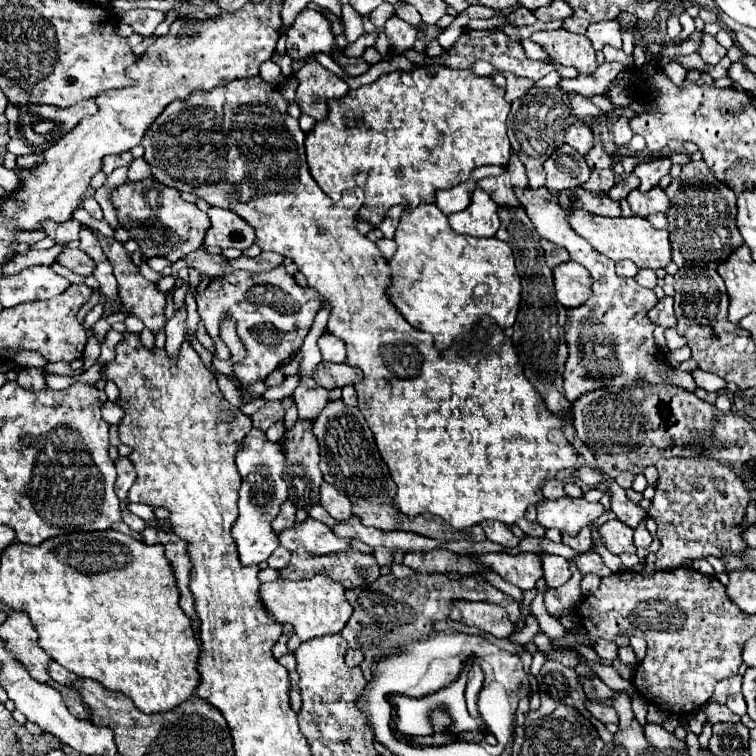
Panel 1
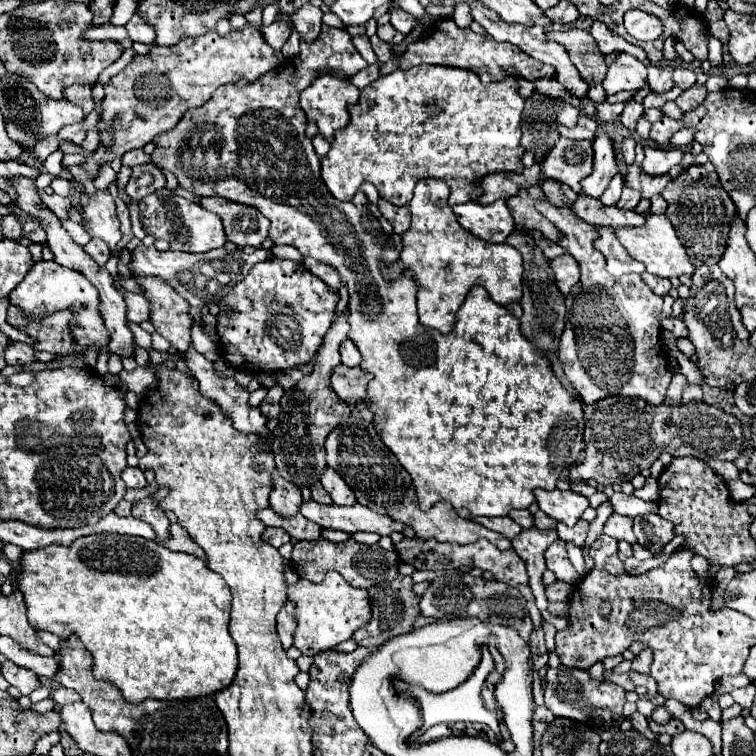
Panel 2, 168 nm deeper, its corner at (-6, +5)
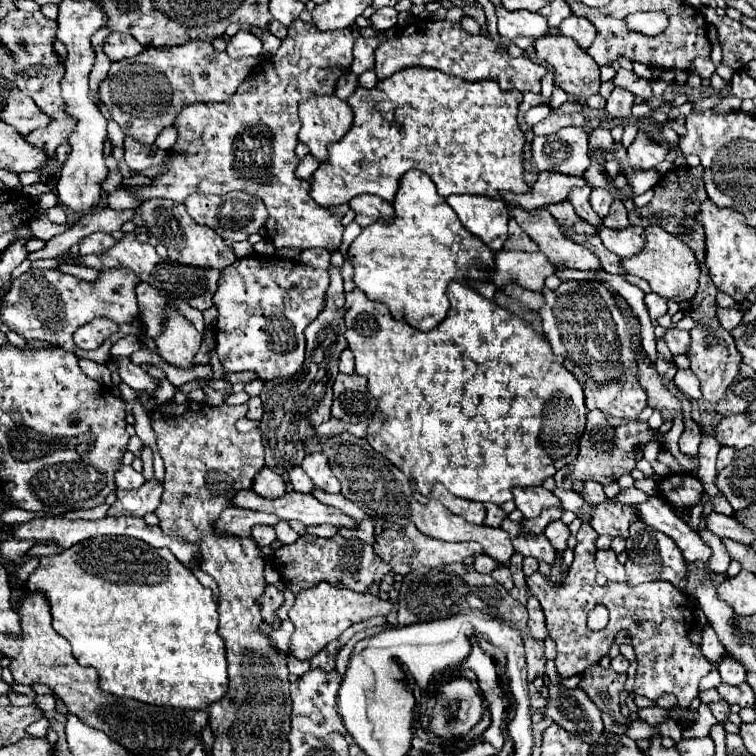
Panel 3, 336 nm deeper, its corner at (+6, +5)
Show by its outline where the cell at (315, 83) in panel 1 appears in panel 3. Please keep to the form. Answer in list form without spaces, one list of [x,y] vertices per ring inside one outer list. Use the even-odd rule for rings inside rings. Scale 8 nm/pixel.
[[[312,94],[312,100],[298,108],[298,116],[302,122],[298,140],[304,142],[310,148],[310,154],[320,162],[328,158],[326,146],[340,140],[348,132],[348,126],[352,126],[352,108],[334,94]]]

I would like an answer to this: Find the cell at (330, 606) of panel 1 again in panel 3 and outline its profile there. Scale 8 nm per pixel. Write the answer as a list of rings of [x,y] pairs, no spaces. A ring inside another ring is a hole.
[[[320,582],[296,594],[294,606],[288,610],[290,622],[294,624],[294,634],[290,638],[290,654],[298,660],[310,660],[314,654],[320,652],[320,648],[336,640],[352,624],[364,622],[372,616],[388,616],[390,610],[392,604],[388,600],[382,600],[372,594],[358,594],[346,588],[332,586],[328,582]]]

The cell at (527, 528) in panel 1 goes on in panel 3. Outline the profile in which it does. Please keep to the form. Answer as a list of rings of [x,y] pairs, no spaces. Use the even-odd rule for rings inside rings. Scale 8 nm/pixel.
[[[486,504],[486,510],[488,510],[488,514],[486,514],[486,526],[500,526],[500,522],[504,520],[504,518],[508,518],[508,514],[500,508],[500,506],[494,506],[494,504]]]

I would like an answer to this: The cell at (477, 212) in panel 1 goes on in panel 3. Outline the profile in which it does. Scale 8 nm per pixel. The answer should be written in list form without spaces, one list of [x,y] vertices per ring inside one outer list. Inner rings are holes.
[[[452,194],[446,198],[446,202],[472,236],[482,240],[494,252],[502,248],[508,236],[506,232],[510,218],[502,200],[472,194]]]

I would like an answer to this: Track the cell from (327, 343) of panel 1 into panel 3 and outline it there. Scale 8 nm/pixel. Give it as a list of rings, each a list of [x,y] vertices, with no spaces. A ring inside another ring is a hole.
[[[348,348],[340,354],[340,372],[344,372],[344,374],[354,372],[354,354]]]

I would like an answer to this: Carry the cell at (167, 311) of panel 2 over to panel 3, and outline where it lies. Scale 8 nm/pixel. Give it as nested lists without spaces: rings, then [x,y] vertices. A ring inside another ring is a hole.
[[[166,306],[164,330],[156,338],[158,354],[172,366],[190,368],[192,358],[202,344],[202,334],[176,308]]]

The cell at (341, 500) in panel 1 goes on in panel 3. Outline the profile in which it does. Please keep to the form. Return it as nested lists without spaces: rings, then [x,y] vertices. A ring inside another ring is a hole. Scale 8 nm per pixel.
[[[322,452],[308,454],[308,458],[304,458],[304,462],[302,462],[302,468],[314,480],[316,488],[320,488],[328,494],[338,494],[340,492],[340,482],[332,476],[328,460],[324,458]]]

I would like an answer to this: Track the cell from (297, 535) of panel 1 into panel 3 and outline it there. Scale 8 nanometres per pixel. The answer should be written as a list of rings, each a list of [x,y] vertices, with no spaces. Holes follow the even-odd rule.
[[[230,506],[230,508],[226,508],[220,514],[220,518],[216,522],[216,530],[220,534],[250,536],[252,526],[256,526],[256,524],[276,526],[278,522],[280,522],[280,518],[276,514],[266,514],[266,512],[256,512],[256,510],[246,510],[246,508]]]

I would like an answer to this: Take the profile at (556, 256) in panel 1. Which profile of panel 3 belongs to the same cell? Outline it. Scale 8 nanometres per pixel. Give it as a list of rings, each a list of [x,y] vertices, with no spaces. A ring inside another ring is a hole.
[[[510,220],[510,230],[508,230],[508,240],[504,242],[504,250],[522,250],[522,252],[536,252],[538,246],[532,244],[532,240],[520,232],[520,226]]]

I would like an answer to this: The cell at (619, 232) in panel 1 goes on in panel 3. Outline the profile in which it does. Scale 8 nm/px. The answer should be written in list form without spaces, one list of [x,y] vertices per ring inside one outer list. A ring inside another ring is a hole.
[[[646,226],[644,232],[646,232],[644,248],[630,258],[622,258],[620,260],[622,268],[628,274],[644,278],[650,284],[652,292],[664,298],[672,298],[676,302],[688,302],[696,294],[696,284],[698,284],[698,274],[700,274],[700,266],[692,250],[684,242],[680,242],[676,236],[662,230],[660,226]]]

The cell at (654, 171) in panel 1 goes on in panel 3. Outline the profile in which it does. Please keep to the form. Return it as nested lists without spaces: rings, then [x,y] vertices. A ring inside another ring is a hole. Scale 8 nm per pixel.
[[[638,134],[632,146],[628,148],[628,160],[632,168],[638,168],[638,170],[656,168],[666,158],[666,154],[668,154],[666,146],[650,142],[644,134]]]

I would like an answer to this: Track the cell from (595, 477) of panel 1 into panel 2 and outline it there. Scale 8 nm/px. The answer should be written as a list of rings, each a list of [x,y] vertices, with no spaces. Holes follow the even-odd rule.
[[[610,396],[586,406],[584,416],[584,460],[573,468],[572,477],[580,480],[592,478],[604,486],[630,482],[636,474],[650,468],[662,452],[672,456],[696,456],[702,460],[736,460],[744,452],[744,438],[738,420],[704,402],[692,402],[686,406],[652,406],[644,400]]]

